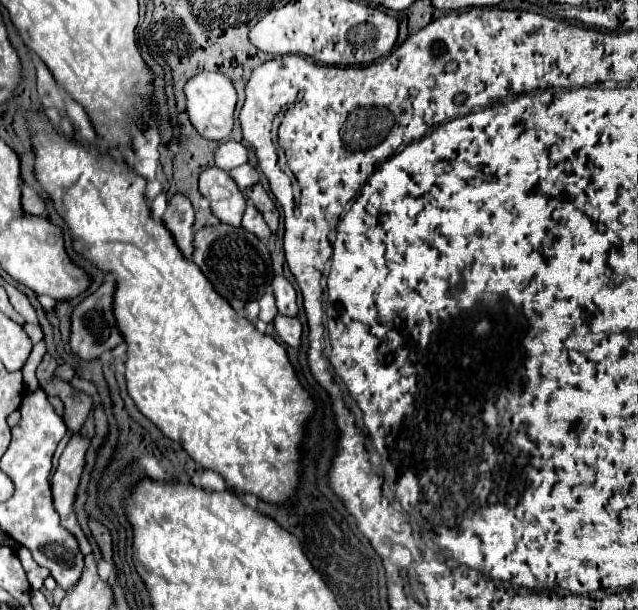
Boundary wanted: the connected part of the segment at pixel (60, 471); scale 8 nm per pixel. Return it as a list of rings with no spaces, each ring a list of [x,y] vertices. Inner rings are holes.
[[[81,435],[71,437],[69,447],[65,447],[63,455],[59,457],[59,465],[51,479],[51,493],[53,493],[53,505],[55,511],[61,517],[61,525],[73,533],[79,541],[79,549],[83,555],[91,553],[91,545],[85,539],[81,527],[77,525],[75,513],[73,513],[73,499],[75,489],[79,485],[79,475],[85,465],[85,451],[89,447],[89,439],[81,439]]]

